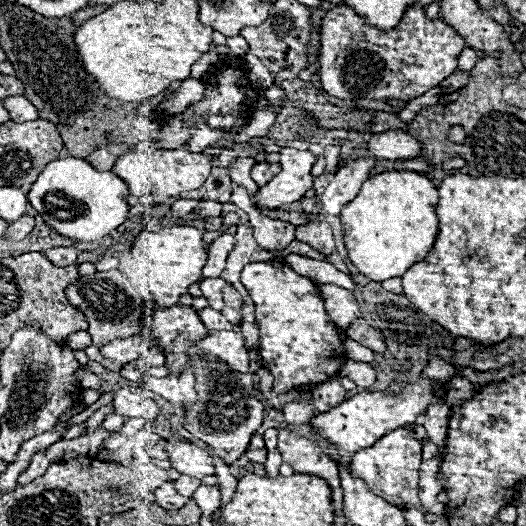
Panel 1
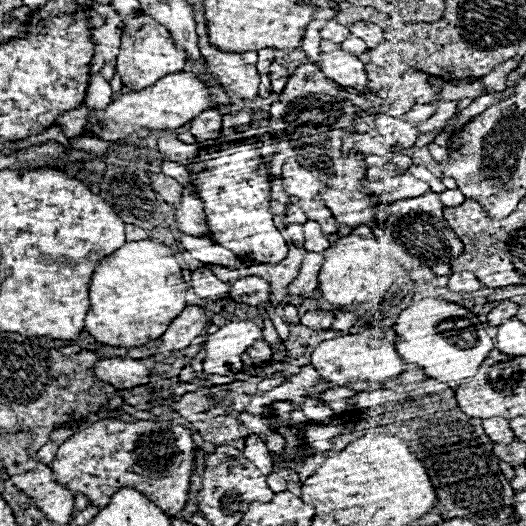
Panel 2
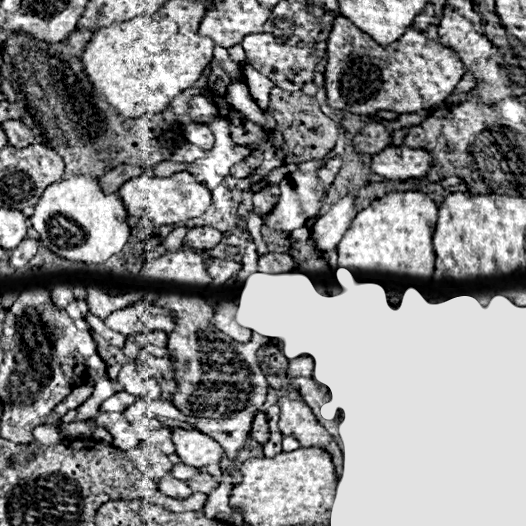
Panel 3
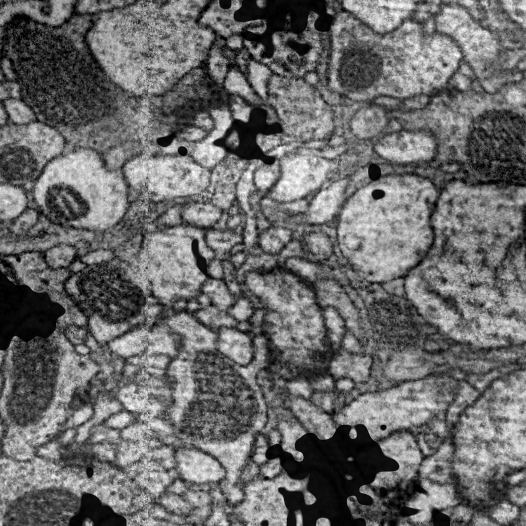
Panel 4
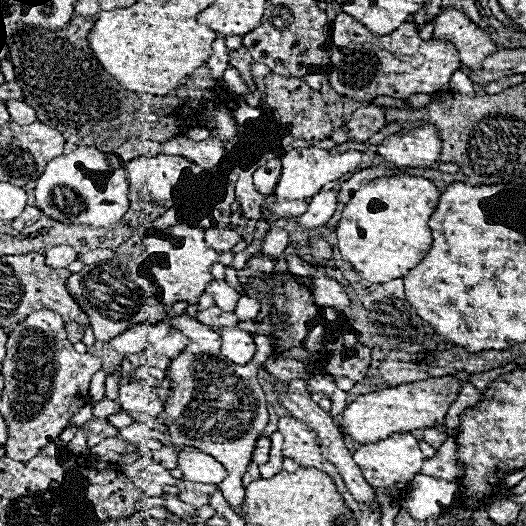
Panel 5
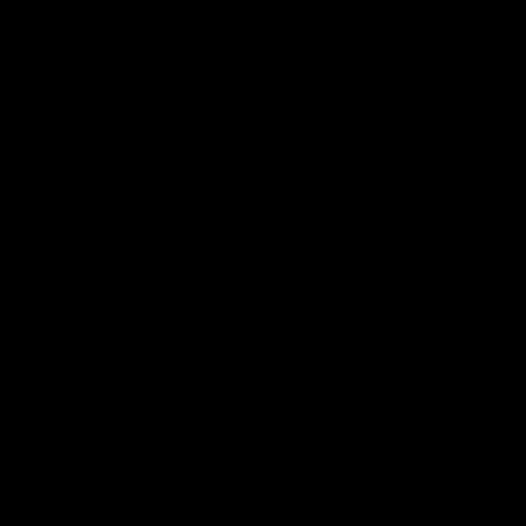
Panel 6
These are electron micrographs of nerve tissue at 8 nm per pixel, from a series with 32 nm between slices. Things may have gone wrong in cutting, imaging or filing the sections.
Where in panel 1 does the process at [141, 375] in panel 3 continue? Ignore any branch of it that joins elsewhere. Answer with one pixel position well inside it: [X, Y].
[129, 402]

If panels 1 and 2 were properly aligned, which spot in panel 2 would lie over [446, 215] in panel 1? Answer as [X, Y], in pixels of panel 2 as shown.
[78, 301]

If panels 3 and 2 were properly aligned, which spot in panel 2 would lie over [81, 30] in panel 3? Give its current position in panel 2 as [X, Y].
[431, 524]

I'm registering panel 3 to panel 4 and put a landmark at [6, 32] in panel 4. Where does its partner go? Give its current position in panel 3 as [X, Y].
[6, 52]

